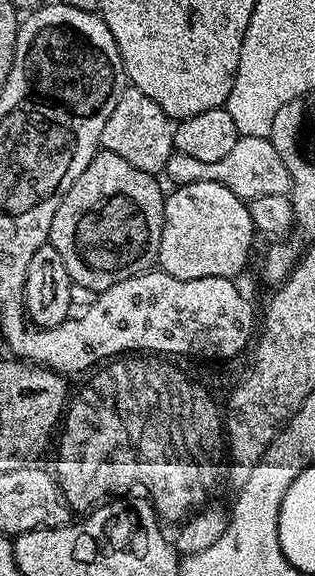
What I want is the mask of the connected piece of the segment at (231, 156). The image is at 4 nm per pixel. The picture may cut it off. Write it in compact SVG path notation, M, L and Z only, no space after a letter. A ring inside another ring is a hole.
M240 136L235 149L231 149L231 153L227 153L219 161L198 161L195 157L187 157L187 153L174 151L171 158L165 162L163 175L164 178L169 178L173 185L199 181L218 183L231 189L231 193L246 201L268 195L289 195L291 191L289 174L283 165L283 157L279 157L273 140L263 137Z

